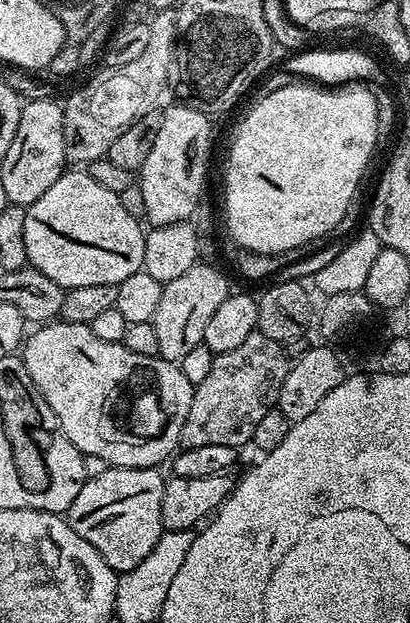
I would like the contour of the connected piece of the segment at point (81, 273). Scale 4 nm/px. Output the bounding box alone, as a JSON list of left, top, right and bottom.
[25,169,147,289]

